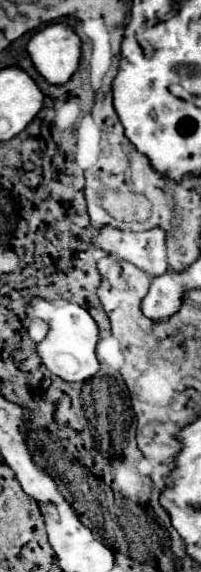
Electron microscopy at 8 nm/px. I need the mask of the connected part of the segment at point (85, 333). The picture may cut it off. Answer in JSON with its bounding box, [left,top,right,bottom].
[25,297,99,381]

